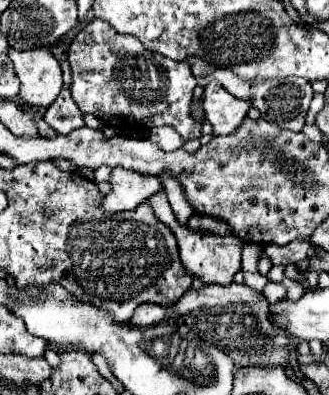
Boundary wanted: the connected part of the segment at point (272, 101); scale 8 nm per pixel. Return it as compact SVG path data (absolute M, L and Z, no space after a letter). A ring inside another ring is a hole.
M187 57L187 61L189 61L191 71L193 71L195 79L199 81L199 85L207 85L211 81L217 81L219 85L223 85L235 97L251 101L251 105L255 109L259 109L259 113L265 121L269 121L273 125L279 125L281 129L301 131L305 127L305 113L307 113L309 101L313 97L313 89L311 89L309 81L305 81L301 77L287 77L285 81L241 81L241 77L237 77L231 69L215 69L199 57ZM281 97L297 97L297 101L293 101L293 99L285 101Z

